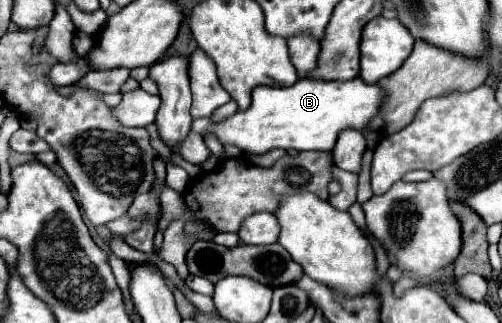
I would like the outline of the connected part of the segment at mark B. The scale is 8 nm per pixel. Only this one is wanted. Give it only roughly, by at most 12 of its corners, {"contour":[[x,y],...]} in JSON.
{"contour":[[353,80],[257,86],[249,110],[191,122],[243,152],[333,150],[385,90]]}

